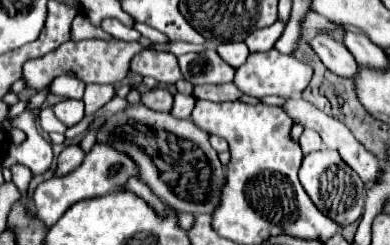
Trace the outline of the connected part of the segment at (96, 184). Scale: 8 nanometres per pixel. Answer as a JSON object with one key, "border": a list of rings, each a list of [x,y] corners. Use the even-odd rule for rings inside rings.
{"border":[[[95,144],[91,148],[91,152],[85,156],[83,164],[77,170],[73,170],[69,176],[49,178],[49,180],[45,180],[43,184],[37,186],[37,190],[33,194],[35,212],[47,224],[47,228],[51,228],[67,212],[67,208],[73,206],[75,202],[115,192],[127,182],[127,178],[131,178],[135,174],[137,174],[137,166],[129,156],[117,152],[109,144]]]}

